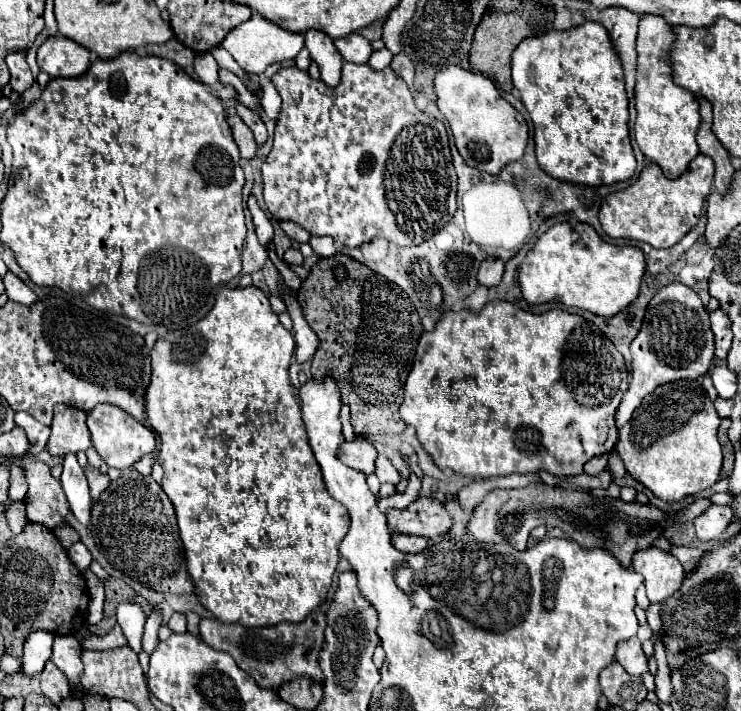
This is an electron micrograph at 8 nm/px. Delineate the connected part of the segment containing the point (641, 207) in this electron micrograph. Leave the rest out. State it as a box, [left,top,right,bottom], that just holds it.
[599,153,715,249]

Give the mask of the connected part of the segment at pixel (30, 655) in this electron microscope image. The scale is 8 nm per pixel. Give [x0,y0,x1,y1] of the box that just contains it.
[21,633,53,677]

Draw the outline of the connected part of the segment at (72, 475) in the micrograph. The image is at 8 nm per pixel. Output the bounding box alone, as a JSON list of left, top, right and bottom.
[61,453,91,527]

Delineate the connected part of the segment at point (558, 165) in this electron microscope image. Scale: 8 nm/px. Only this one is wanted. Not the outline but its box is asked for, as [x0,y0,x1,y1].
[513,21,635,185]

